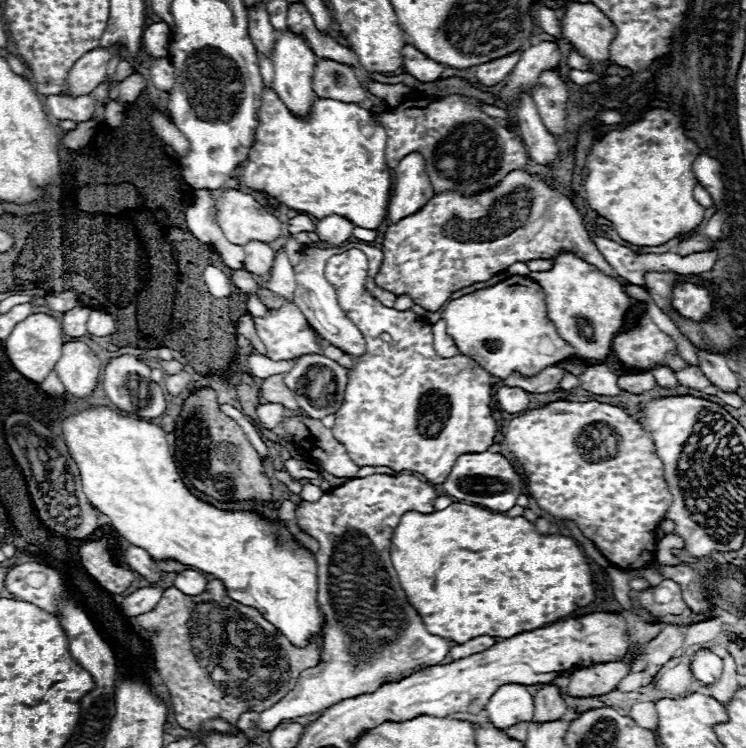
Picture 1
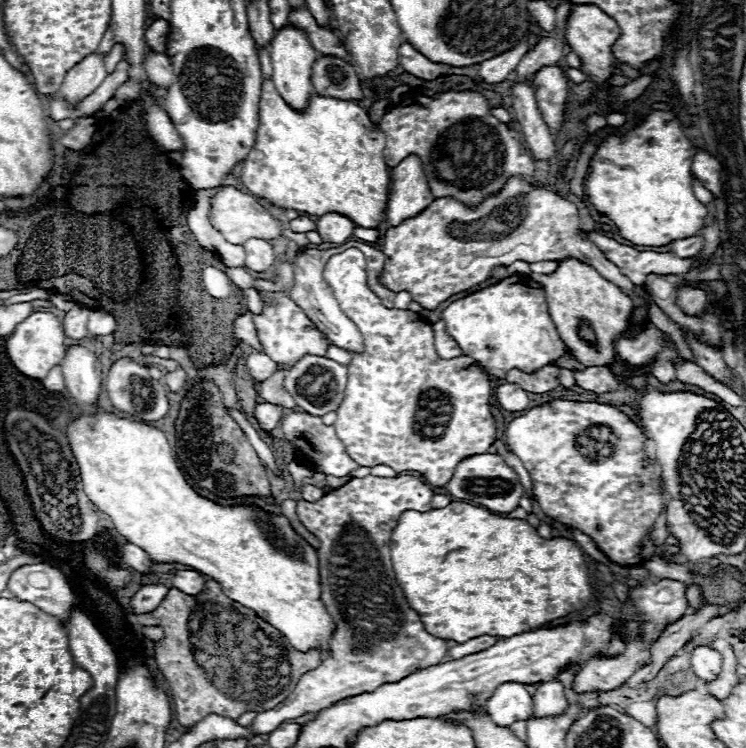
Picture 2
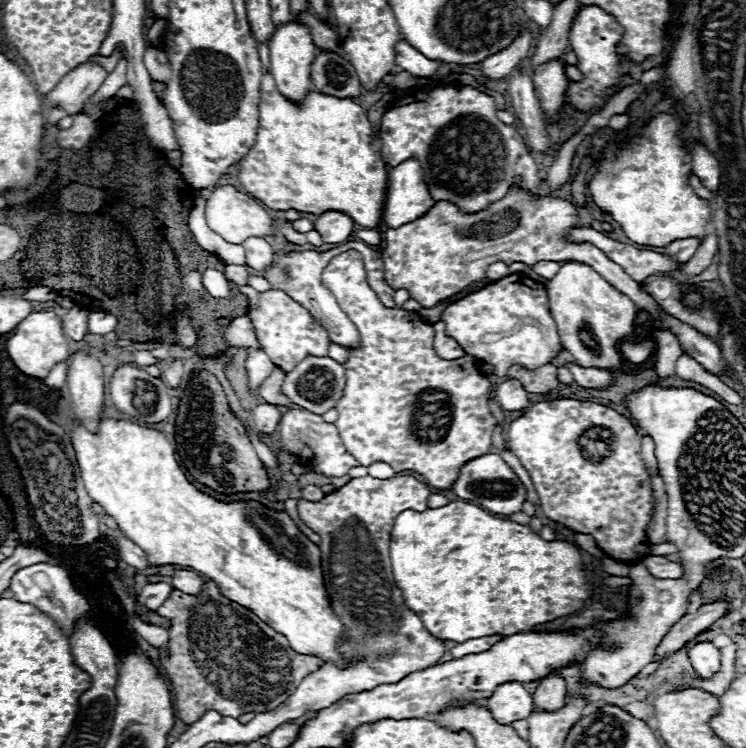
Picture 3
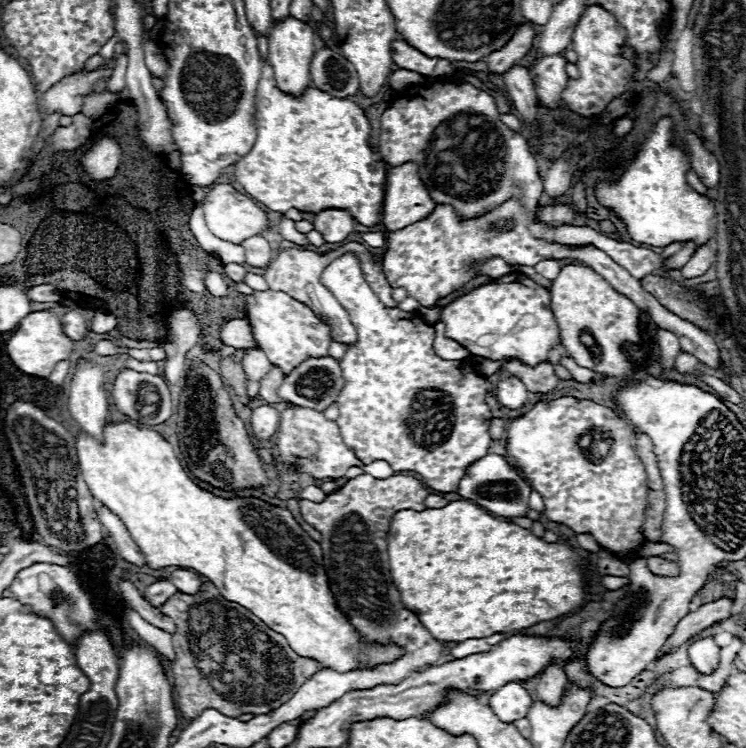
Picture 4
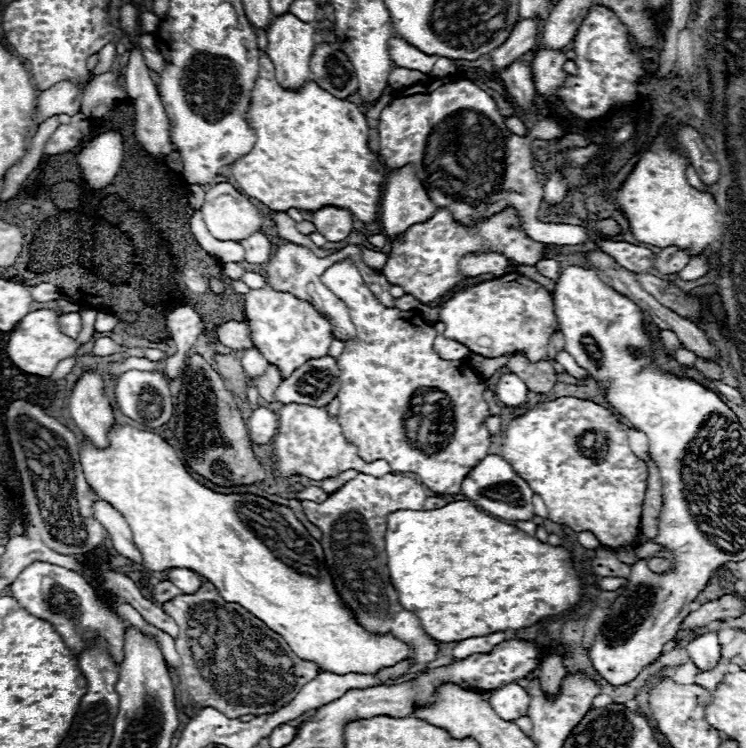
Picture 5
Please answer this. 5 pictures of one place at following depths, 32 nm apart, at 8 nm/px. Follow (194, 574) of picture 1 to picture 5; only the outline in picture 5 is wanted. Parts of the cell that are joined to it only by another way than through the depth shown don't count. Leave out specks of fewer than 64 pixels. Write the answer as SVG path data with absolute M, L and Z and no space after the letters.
M172 568L168 572L168 580L176 584L184 594L194 594L202 586L202 576L188 568Z

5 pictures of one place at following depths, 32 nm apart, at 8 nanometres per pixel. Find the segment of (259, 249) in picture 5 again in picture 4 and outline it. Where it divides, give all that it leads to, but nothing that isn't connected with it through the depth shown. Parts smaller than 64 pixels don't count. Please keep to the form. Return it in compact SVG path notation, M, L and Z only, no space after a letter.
M252 236L252 238L244 240L242 246L246 248L246 264L256 266L256 268L268 266L274 256L274 252L264 236Z

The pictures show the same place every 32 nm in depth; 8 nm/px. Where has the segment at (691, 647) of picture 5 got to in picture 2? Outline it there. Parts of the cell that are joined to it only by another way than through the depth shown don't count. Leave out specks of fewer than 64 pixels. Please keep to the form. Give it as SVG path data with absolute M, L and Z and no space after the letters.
M698 646L690 652L690 664L692 664L694 674L700 680L708 682L708 680L714 680L720 674L722 658L712 646Z

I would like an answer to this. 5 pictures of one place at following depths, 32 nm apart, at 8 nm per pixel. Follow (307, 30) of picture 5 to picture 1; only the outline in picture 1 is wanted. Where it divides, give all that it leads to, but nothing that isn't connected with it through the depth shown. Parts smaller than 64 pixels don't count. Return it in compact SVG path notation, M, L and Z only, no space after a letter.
M284 30L280 38L274 42L274 48L270 52L272 64L274 64L274 80L272 86L280 100L296 114L296 116L306 116L310 112L312 100L314 100L314 90L312 90L312 74L314 74L314 64L316 64L316 54L308 46L306 38L302 34L296 34L292 30Z

